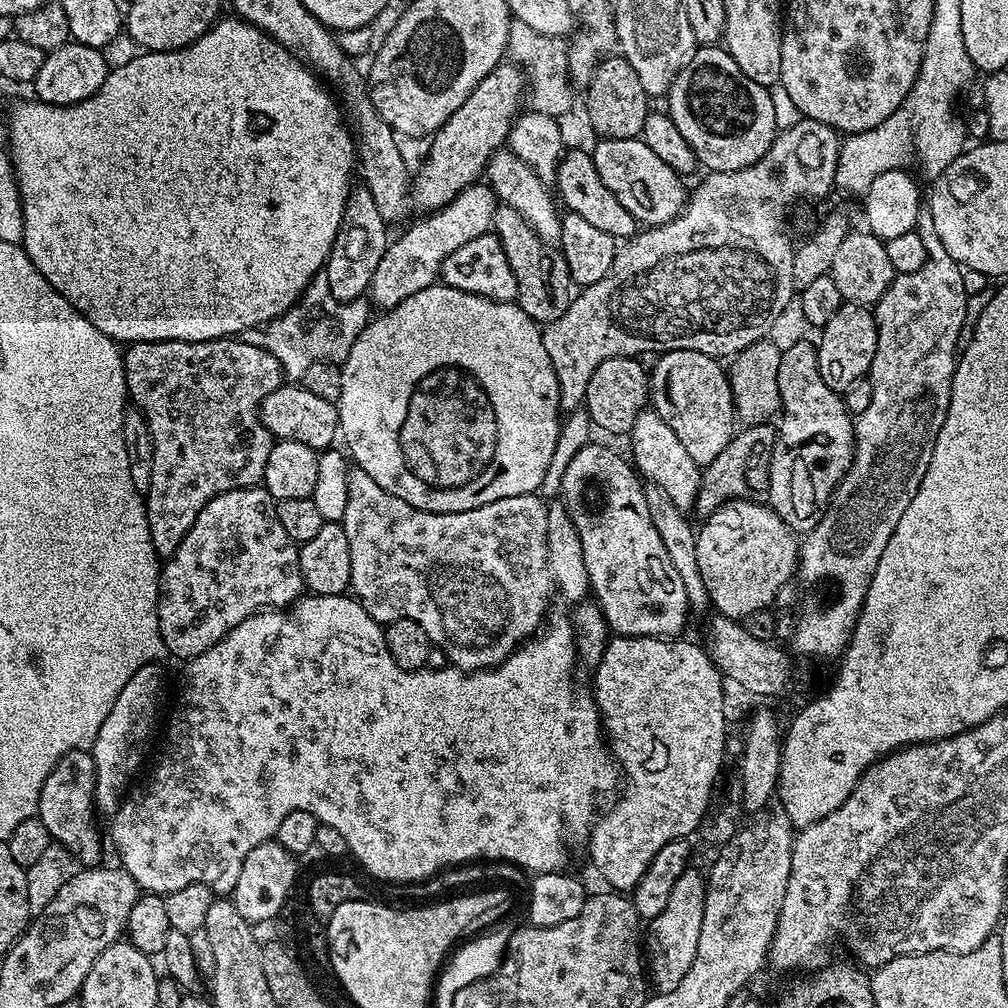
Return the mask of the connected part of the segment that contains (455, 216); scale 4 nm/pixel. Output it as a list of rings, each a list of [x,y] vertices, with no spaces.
[[[477,182],[464,188],[445,208],[429,212],[417,224],[412,224],[400,237],[393,239],[388,245],[377,270],[373,274],[367,288],[371,303],[387,310],[406,302],[410,294],[418,294],[418,290],[426,290],[437,283],[442,262],[458,250],[458,246],[466,246],[479,236],[489,235],[492,219],[498,207],[498,199],[487,183]]]

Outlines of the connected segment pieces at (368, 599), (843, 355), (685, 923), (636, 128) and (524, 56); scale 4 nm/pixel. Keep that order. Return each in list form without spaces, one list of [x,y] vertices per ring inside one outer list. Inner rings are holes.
[[[352,466],[348,469],[348,493],[346,494],[346,514],[343,526],[346,530],[346,542],[350,542],[350,588],[355,599],[360,601],[370,614],[382,626],[394,623],[396,620],[413,620],[426,630],[428,640],[437,649],[444,651],[444,656],[449,665],[459,668],[461,672],[479,672],[486,668],[495,668],[501,664],[508,655],[515,652],[525,640],[537,635],[538,629],[545,623],[546,613],[549,611],[548,599],[554,596],[554,581],[552,571],[548,568],[548,521],[550,512],[539,500],[539,495],[515,496],[514,498],[498,498],[498,502],[486,502],[486,506],[478,506],[474,510],[462,510],[450,514],[438,514],[418,510],[402,498],[394,498],[368,474],[360,468]]]
[[[841,303],[840,309],[826,322],[818,336],[818,366],[822,382],[835,392],[843,393],[850,382],[868,376],[876,353],[876,317],[863,304]]]
[[[695,866],[685,868],[684,873],[674,882],[670,898],[666,901],[666,910],[646,924],[646,972],[650,984],[656,992],[669,992],[686,978],[690,962],[698,952],[698,933],[702,930],[704,913],[704,894],[706,880]]]
[[[612,54],[601,60],[592,72],[586,91],[588,97],[584,100],[584,108],[588,111],[588,124],[597,132],[597,137],[605,140],[634,140],[643,133],[650,111],[650,98],[646,90],[642,90],[642,82],[634,66],[630,66],[624,56]]]
[[[513,19],[508,26],[507,59],[515,64],[526,77],[526,104],[533,112],[550,114],[557,118],[572,108],[573,81],[568,75],[568,44],[558,36],[538,34],[526,22]]]

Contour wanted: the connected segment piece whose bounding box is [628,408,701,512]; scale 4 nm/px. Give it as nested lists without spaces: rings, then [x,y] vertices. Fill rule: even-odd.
[[[645,408],[635,419],[628,439],[632,452],[630,458],[637,473],[645,481],[657,485],[677,509],[683,512],[691,511],[695,507],[701,469],[679,441],[678,434],[671,430],[655,409]]]

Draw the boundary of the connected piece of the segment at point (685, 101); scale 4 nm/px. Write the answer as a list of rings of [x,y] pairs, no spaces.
[[[700,46],[695,54],[682,66],[682,70],[674,78],[670,90],[666,94],[666,111],[668,117],[678,126],[678,131],[686,142],[690,142],[690,150],[694,150],[697,161],[705,164],[708,172],[733,172],[746,166],[754,166],[766,150],[770,150],[776,141],[778,129],[774,122],[774,102],[772,93],[758,82],[750,82],[742,70],[738,70],[738,62],[723,46]]]

